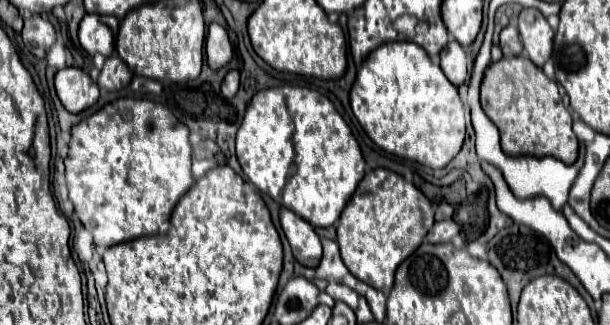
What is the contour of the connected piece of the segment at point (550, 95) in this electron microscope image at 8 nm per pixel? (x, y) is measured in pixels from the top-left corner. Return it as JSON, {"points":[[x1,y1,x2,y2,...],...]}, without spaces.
{"points":[[526,55,500,59,486,69,480,89,480,103,490,121,498,127,506,155,550,155,566,165,572,165,578,159,578,139,572,131,572,115,562,103,558,83,548,79,544,71,536,67]]}

